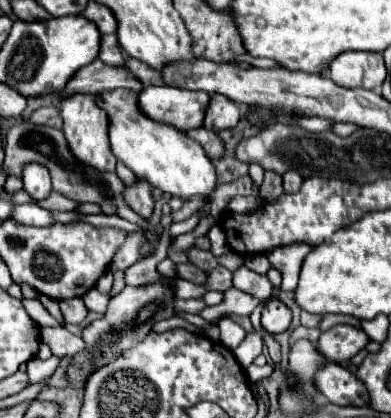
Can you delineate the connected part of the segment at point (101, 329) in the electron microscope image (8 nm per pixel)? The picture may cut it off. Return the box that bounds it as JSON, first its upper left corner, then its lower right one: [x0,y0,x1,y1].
[65,280,175,390]

